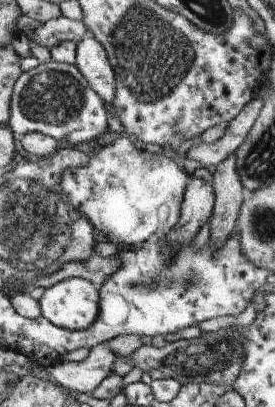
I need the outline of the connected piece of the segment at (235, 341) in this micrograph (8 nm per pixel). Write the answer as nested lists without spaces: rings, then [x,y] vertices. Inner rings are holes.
[[[234,327],[222,328],[217,332],[208,332],[202,338],[168,343],[163,348],[142,345],[126,358],[129,358],[134,366],[140,367],[144,373],[152,369],[159,370],[165,377],[178,380],[181,386],[195,382],[232,386],[239,378],[243,366],[244,348],[240,338],[241,334]]]

